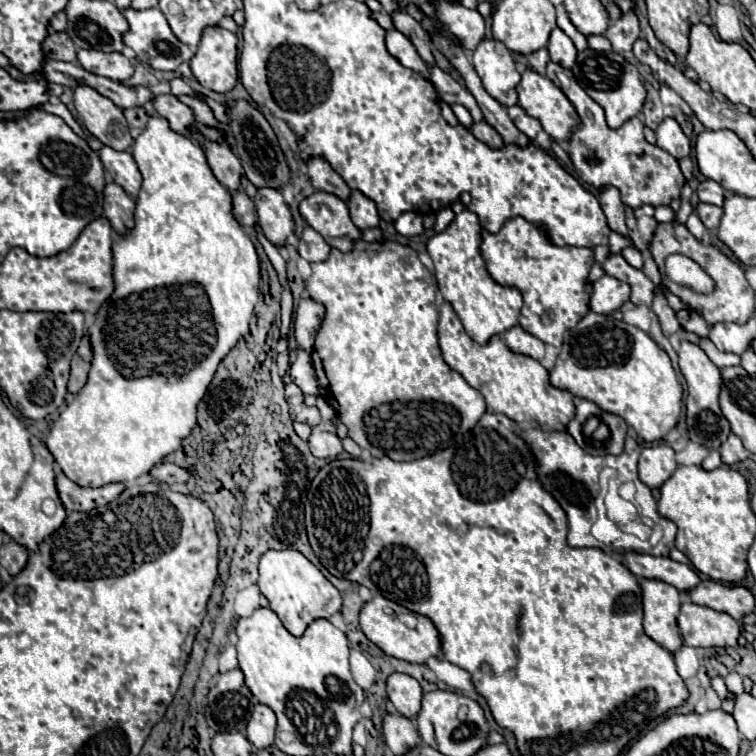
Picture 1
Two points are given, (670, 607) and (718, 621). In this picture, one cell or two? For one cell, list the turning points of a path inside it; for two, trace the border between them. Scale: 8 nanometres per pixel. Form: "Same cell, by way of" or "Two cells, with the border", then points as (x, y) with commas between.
Two cells, with the border (684, 646), (684, 639), (682, 633), (680, 632), (680, 627), (678, 626), (678, 616), (680, 615), (680, 608), (685, 599)

